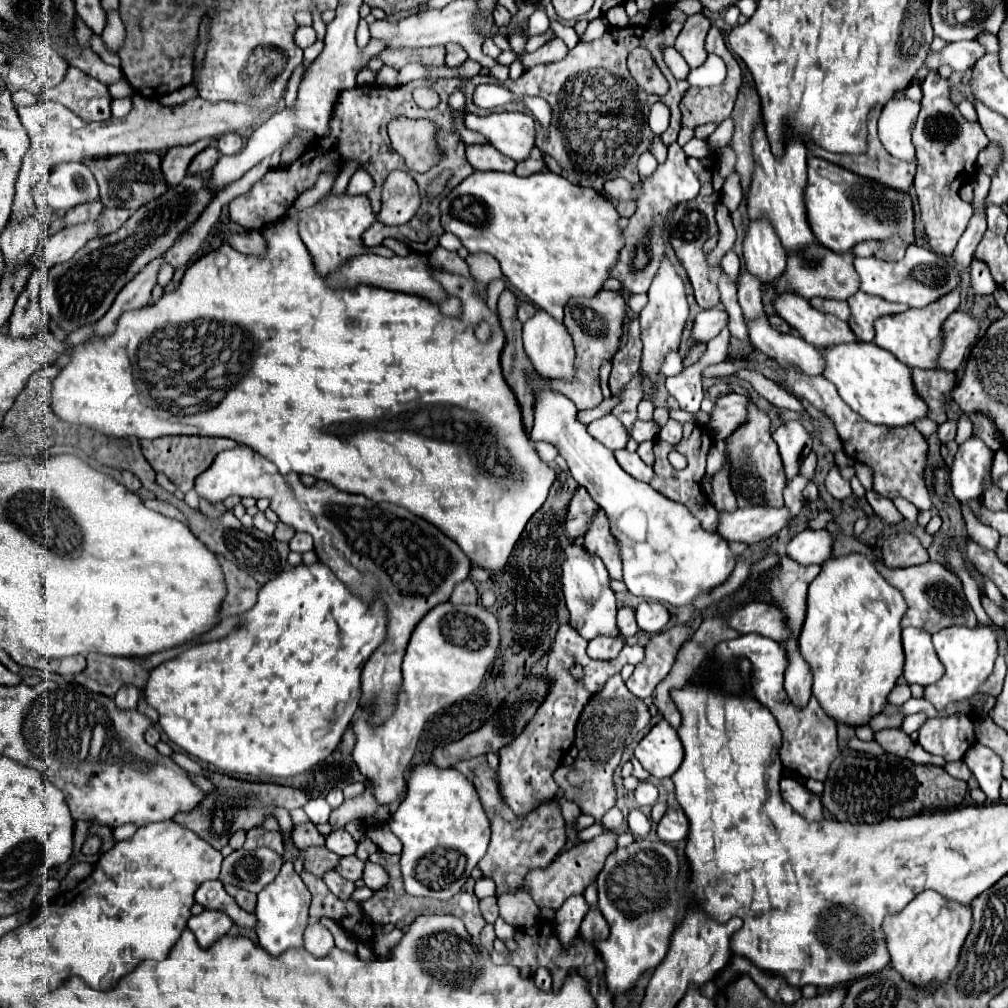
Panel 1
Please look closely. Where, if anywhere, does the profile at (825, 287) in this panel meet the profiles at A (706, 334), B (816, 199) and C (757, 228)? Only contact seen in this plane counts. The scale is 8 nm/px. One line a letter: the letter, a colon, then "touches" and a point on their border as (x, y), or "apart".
A: apart
B: touches (831, 249)
C: touches (783, 272)

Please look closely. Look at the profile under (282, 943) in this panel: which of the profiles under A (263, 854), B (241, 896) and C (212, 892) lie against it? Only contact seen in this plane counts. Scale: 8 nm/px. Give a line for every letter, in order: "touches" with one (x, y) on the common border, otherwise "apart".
A: touches (273, 878)
B: touches (256, 904)
C: touches (257, 921)

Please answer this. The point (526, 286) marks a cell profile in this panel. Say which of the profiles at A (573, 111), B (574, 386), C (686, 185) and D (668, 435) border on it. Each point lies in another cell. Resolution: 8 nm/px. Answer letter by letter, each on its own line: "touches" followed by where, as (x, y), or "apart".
A: touches (573, 182)
B: touches (582, 296)
C: touches (620, 252)
D: apart

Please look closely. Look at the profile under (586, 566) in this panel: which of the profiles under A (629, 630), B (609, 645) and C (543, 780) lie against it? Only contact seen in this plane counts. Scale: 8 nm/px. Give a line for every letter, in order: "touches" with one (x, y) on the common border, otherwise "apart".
A: touches (616, 623)
B: touches (604, 635)
C: touches (577, 632)

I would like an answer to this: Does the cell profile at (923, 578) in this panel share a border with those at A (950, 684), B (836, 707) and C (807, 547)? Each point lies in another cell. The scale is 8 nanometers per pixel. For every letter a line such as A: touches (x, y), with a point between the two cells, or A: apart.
A: touches (955, 625)
B: touches (883, 577)
C: touches (834, 539)

